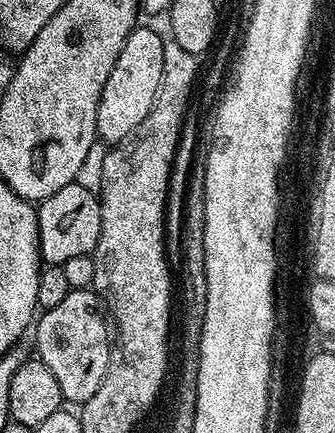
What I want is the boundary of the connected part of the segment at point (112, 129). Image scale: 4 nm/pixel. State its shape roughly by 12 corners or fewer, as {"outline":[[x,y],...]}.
{"outline":[[155,29],[127,38],[97,111],[106,145],[147,118],[163,78]]}

